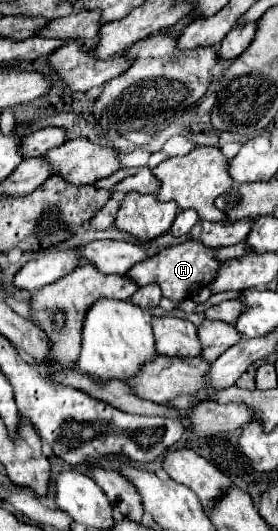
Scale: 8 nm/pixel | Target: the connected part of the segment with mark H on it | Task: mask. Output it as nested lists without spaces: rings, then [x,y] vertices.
[[[185,241],[181,245],[173,245],[167,247],[163,251],[159,251],[157,255],[149,257],[147,261],[141,261],[137,265],[133,265],[127,271],[127,277],[137,285],[149,285],[155,283],[161,287],[163,297],[171,299],[171,301],[183,301],[189,299],[191,295],[195,295],[199,289],[207,287],[209,281],[213,281],[217,267],[229,259],[237,259],[243,257],[245,253],[249,253],[249,247],[245,243],[233,245],[233,247],[225,247],[225,249],[205,249],[205,245],[201,245],[199,241]]]

